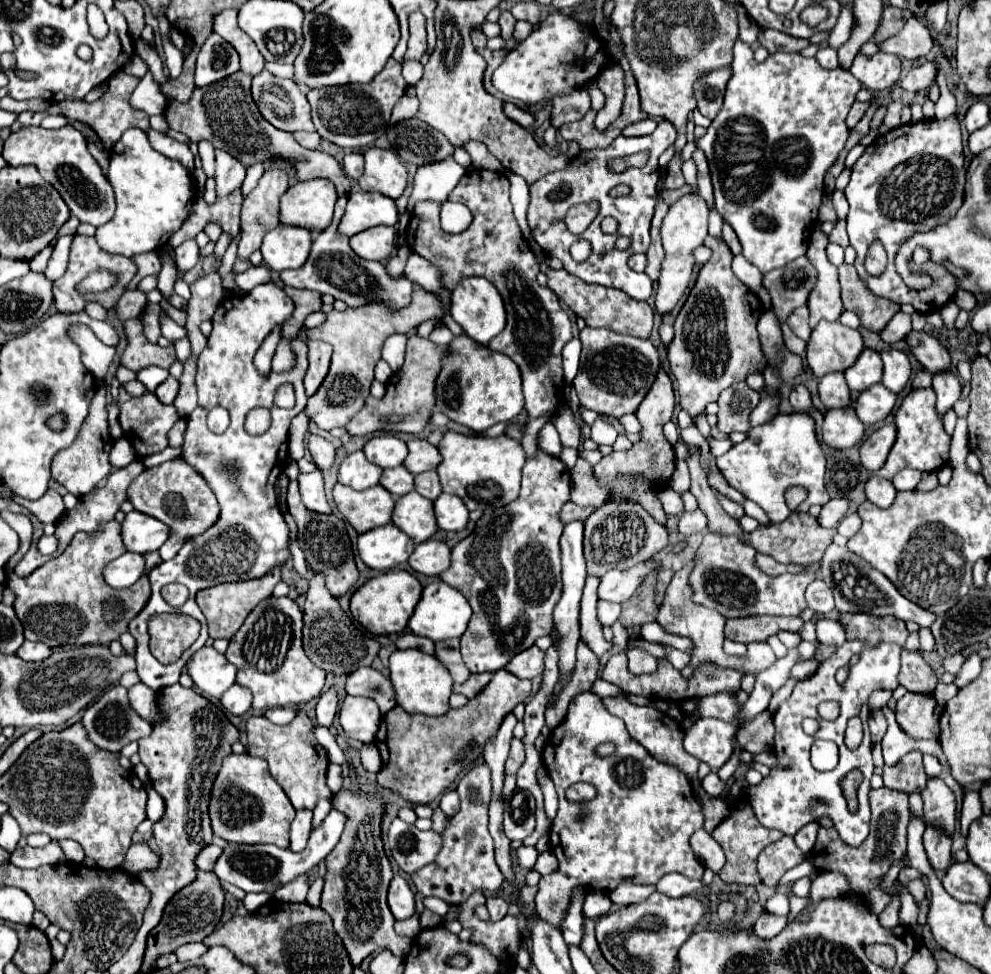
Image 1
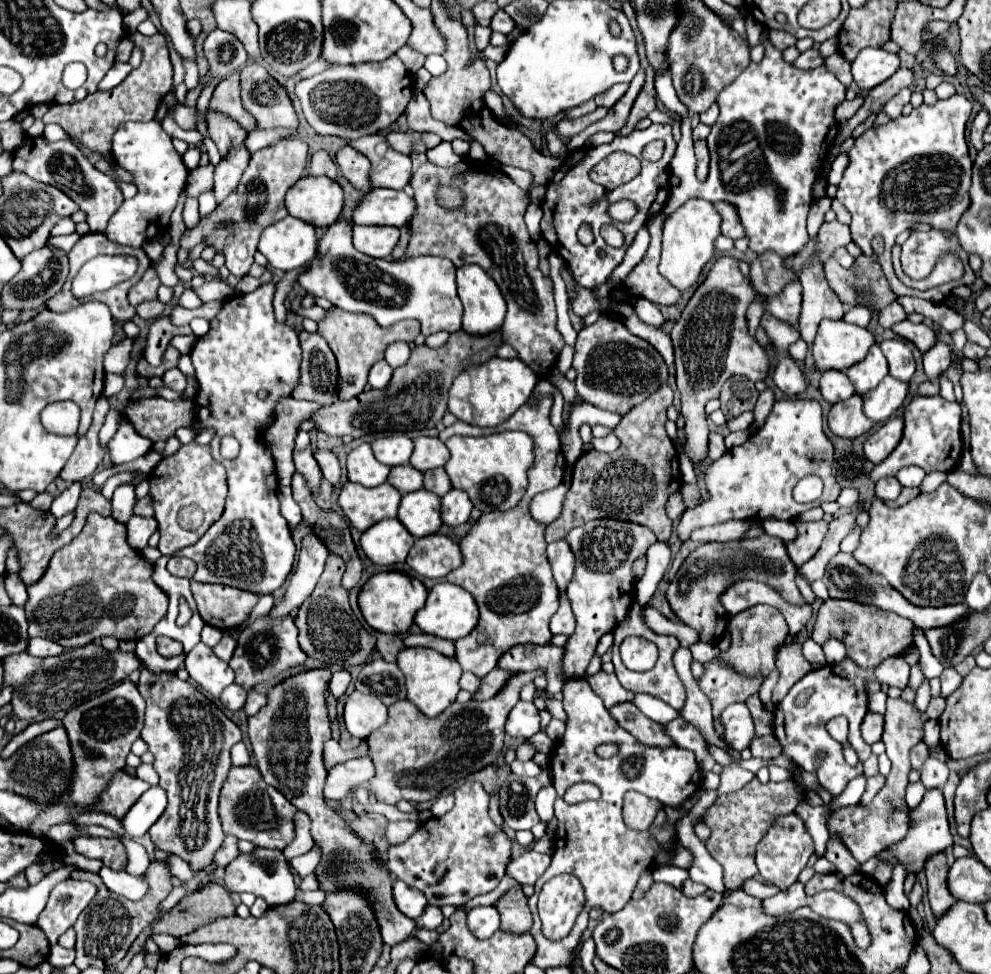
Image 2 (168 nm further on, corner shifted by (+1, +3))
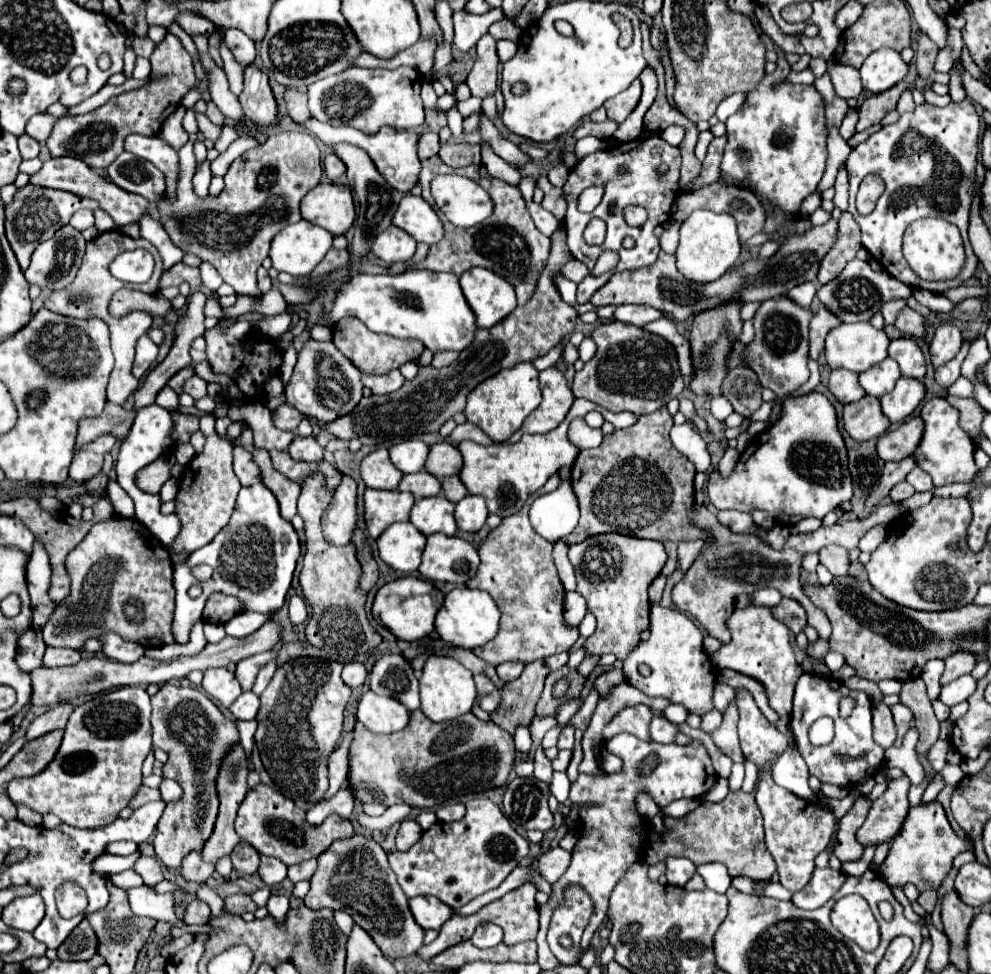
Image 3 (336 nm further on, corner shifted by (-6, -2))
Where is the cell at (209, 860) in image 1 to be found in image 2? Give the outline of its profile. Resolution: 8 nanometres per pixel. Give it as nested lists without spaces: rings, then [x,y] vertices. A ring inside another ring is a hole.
[[[226,836],[226,838],[224,838],[224,844],[222,844],[222,846],[218,848],[218,852],[214,854],[214,862],[216,862],[220,868],[224,868],[224,866],[228,866],[238,854],[240,854],[240,850],[238,850],[238,838]]]

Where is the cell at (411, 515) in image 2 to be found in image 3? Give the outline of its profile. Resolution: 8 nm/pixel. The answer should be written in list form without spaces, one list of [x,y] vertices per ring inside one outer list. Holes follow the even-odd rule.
[[[433,495],[425,499],[417,499],[411,509],[411,523],[423,533],[443,533],[443,535],[455,535],[457,525],[453,517],[455,505],[447,501],[443,495]]]

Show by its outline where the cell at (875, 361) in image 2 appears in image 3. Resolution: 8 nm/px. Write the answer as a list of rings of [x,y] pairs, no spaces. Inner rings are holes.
[[[887,357],[881,363],[877,363],[875,367],[867,369],[865,373],[859,375],[859,383],[865,389],[867,395],[875,395],[875,397],[883,397],[885,393],[889,393],[895,387],[895,381],[901,377],[899,373],[899,365]]]

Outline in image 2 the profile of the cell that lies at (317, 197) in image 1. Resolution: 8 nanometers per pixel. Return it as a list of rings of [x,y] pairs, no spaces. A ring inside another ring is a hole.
[[[326,176],[300,178],[286,196],[288,214],[316,228],[332,226],[342,212],[344,190]]]

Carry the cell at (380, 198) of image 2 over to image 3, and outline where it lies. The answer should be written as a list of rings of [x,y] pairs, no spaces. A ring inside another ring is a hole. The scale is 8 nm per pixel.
[[[405,195],[391,223],[407,231],[415,241],[423,241],[427,245],[433,245],[443,237],[443,225],[423,197]]]

